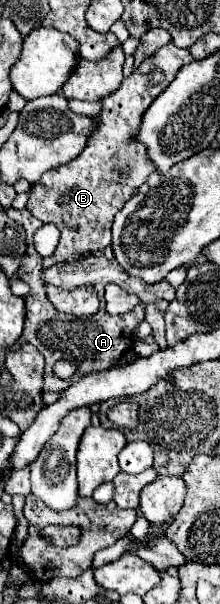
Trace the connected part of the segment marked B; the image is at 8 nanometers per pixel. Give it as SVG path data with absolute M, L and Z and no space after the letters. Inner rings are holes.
M172 42L162 46L122 82L116 94L110 94L102 100L104 110L100 116L96 116L98 126L88 138L88 146L82 150L82 154L72 162L50 170L32 186L26 208L32 216L40 218L42 222L54 222L60 230L58 246L52 256L43 258L43 269L56 262L76 258L78 254L104 250L110 246L114 214L122 210L136 188L147 182L150 174L156 170L144 146L140 146L132 136L140 128L142 114L148 110L148 106L176 78L178 70L190 62L194 62L194 58L188 48L178 48ZM120 166L128 170L128 178L120 178Z

